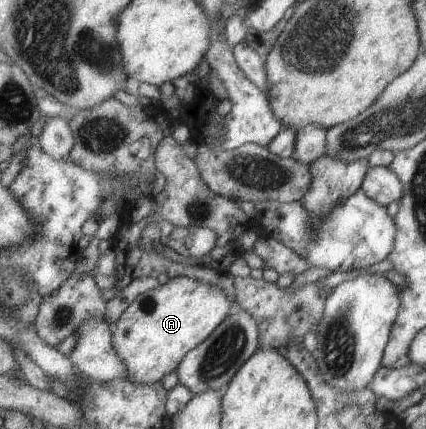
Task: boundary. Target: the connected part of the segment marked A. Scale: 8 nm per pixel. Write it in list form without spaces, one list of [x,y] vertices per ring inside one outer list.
[[[175,277],[165,284],[138,294],[116,319],[110,343],[125,365],[129,382],[152,385],[168,372],[176,370],[179,361],[235,308],[216,285],[203,284],[187,277]]]

